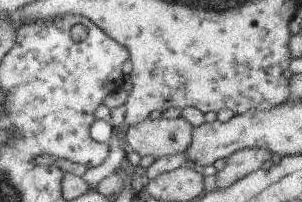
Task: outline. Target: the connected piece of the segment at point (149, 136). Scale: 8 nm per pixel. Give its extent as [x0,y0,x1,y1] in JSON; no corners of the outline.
[125,117,194,160]

